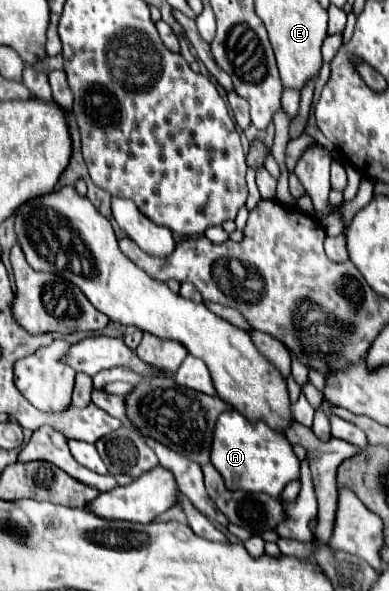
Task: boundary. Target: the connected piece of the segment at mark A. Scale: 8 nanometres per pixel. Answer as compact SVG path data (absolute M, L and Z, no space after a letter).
M228 410L218 416L212 438L210 462L224 478L226 488L264 492L272 498L280 498L284 486L300 478L300 462L292 452L292 444L286 440L286 436L272 430L268 424L260 420L252 424L236 410Z

